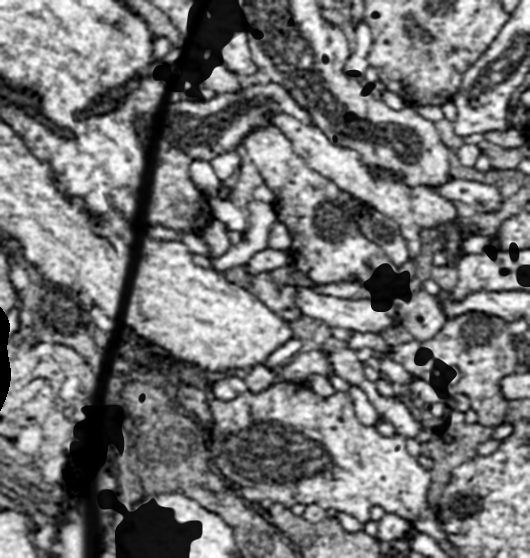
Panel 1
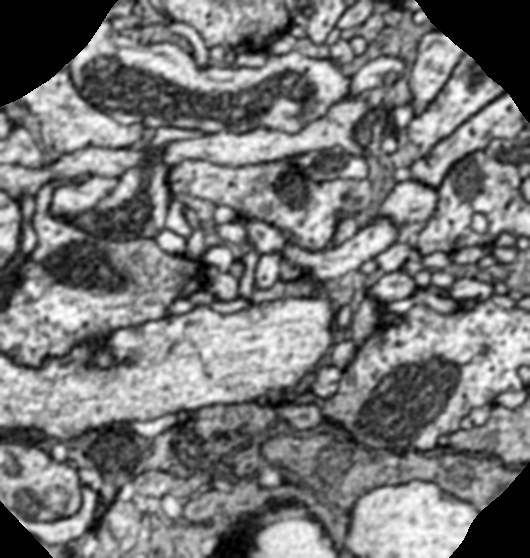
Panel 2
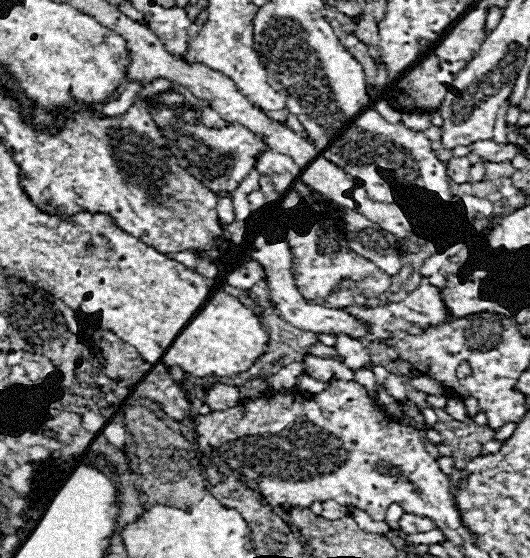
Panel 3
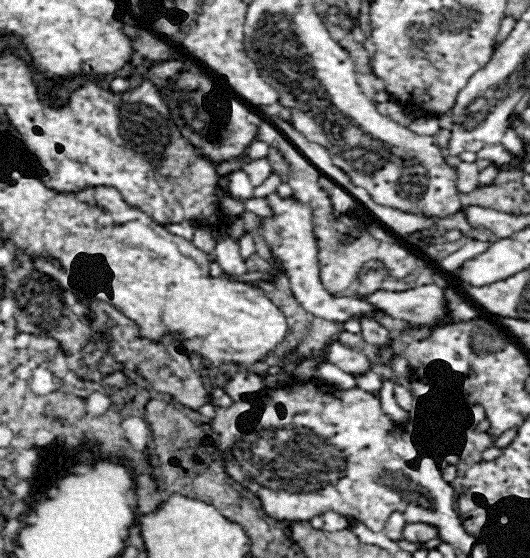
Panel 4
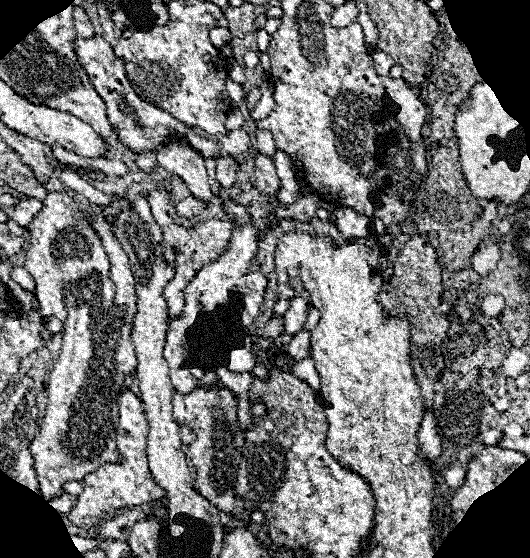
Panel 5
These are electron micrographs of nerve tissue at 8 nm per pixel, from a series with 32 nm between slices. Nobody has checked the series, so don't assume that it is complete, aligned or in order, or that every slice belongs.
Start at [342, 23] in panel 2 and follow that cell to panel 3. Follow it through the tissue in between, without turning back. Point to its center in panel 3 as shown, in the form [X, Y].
[489, 150]

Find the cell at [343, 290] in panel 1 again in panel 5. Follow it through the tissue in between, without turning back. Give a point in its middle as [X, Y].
[188, 207]

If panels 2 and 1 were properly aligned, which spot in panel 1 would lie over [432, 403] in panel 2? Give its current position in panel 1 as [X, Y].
[287, 473]

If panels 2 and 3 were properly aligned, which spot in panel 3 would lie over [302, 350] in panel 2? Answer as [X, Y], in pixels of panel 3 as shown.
[225, 359]

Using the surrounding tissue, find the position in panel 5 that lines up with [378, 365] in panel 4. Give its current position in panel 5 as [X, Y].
[247, 141]

